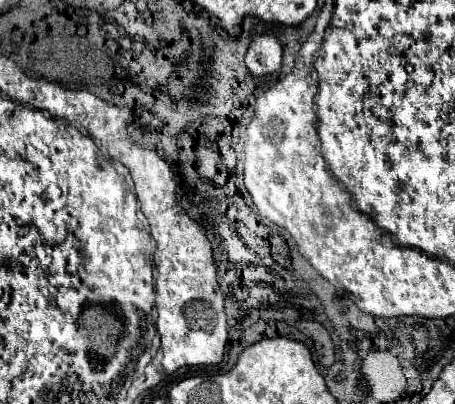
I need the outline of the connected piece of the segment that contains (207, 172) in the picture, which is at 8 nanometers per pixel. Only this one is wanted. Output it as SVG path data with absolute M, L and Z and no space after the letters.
M201 146L199 148L199 172L203 178L213 178L215 172L217 172L217 154L209 148L209 146Z

